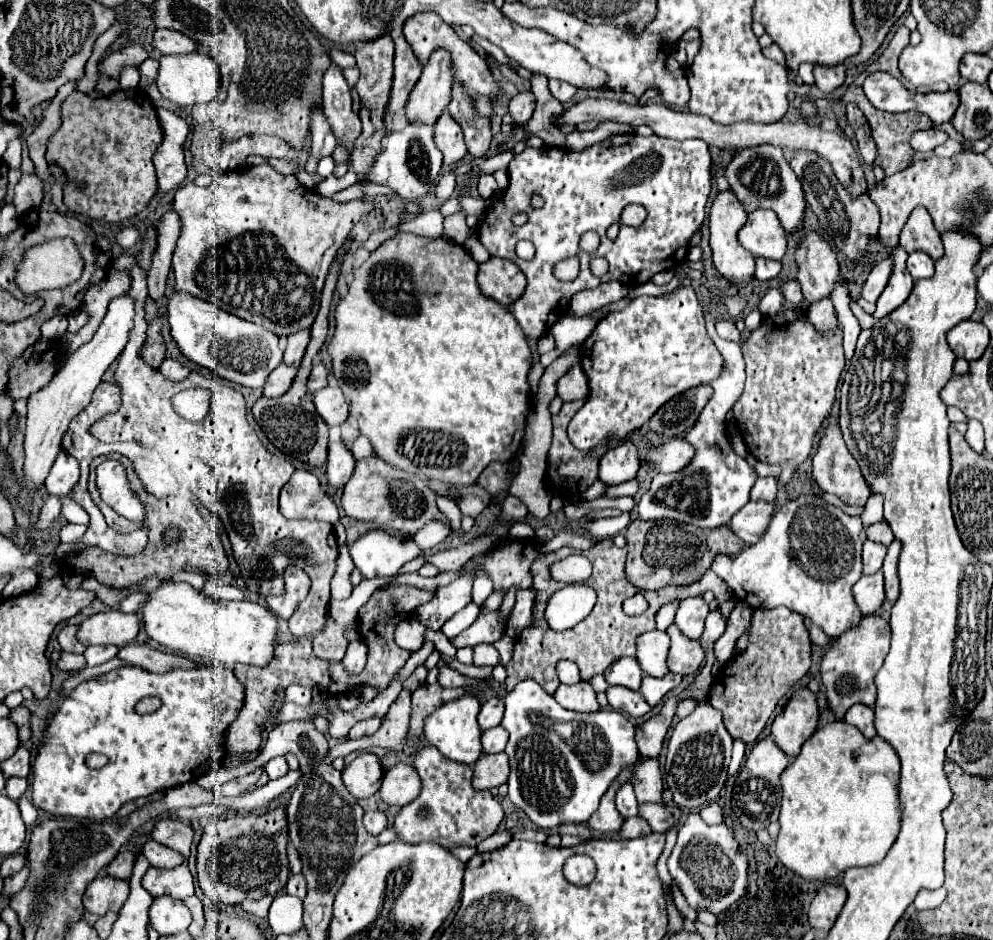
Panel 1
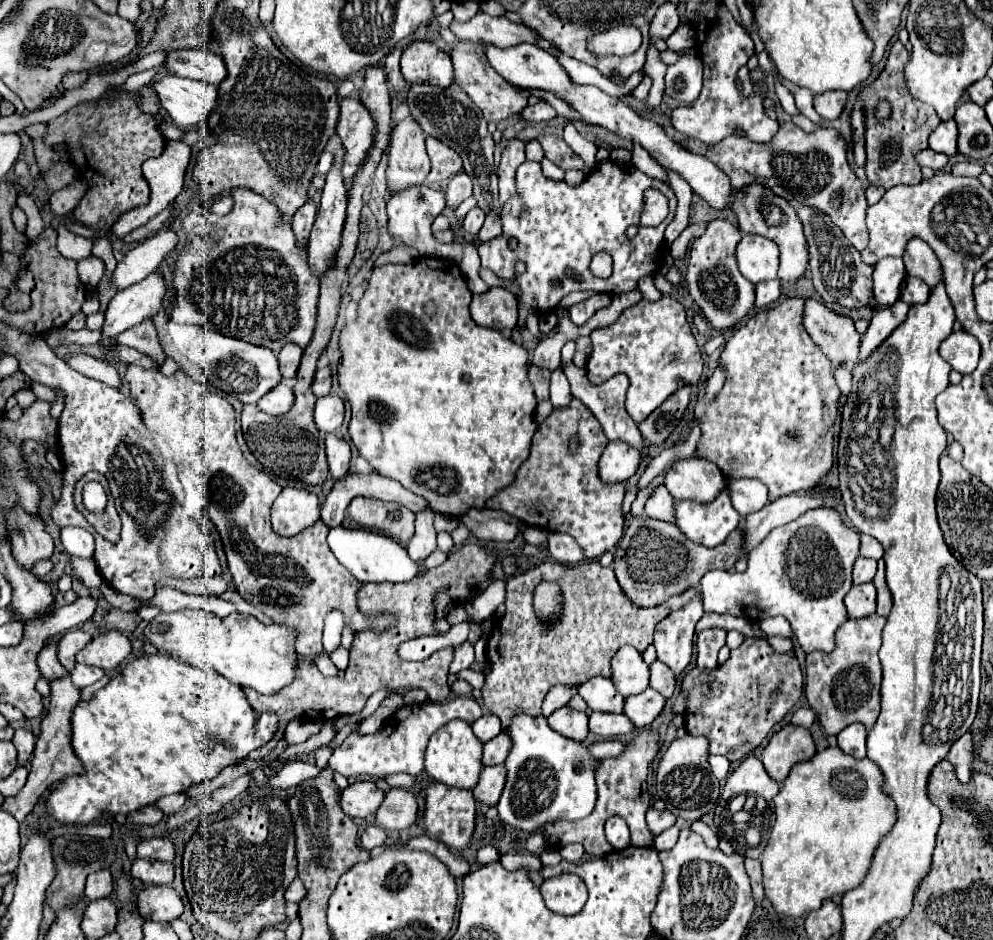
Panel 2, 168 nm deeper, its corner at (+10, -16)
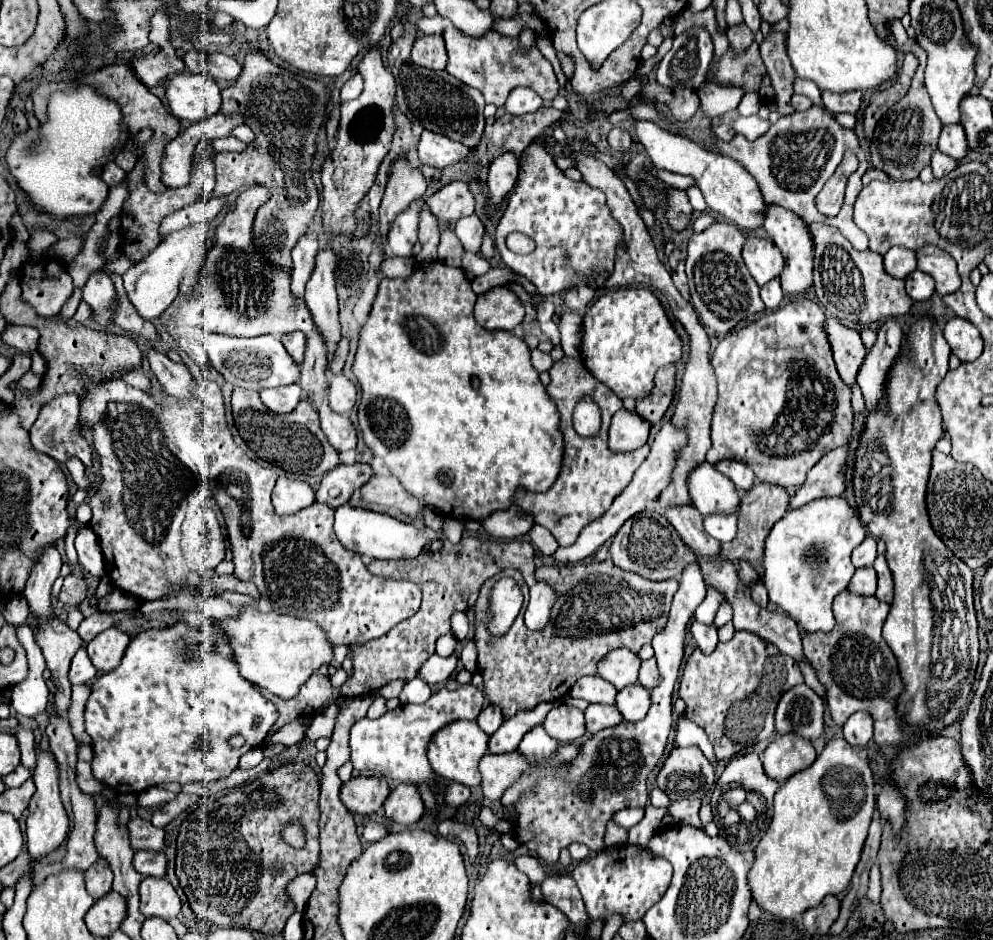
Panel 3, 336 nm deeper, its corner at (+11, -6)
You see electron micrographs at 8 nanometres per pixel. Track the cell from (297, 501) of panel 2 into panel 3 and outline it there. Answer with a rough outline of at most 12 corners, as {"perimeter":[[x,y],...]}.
{"perimeter":[[280,476],[272,504],[276,514],[296,514],[316,502],[314,490]]}

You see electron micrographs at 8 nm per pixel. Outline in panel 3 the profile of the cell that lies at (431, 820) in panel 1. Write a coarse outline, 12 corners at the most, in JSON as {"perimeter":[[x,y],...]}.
{"perimeter":[[450,784],[444,790],[448,806],[462,806],[470,790],[462,784]]}

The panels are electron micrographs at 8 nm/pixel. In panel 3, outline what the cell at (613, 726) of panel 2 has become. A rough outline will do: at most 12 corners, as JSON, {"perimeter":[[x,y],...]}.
{"perimeter":[[590,704],[586,730],[596,734],[620,724],[624,718],[616,706]]}

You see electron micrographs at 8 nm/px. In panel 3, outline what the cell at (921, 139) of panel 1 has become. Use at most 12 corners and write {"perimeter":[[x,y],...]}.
{"perimeter":[[936,150],[932,154],[930,166],[934,176],[942,178],[954,166],[954,158]]}

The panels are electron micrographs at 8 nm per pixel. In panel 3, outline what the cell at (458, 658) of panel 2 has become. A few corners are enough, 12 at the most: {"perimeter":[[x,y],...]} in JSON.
{"perimeter":[[434,654],[422,666],[426,684],[446,682],[456,670],[458,656]]}

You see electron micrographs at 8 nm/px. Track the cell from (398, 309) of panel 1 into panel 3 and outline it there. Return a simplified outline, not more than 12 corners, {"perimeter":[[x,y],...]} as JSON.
{"perimeter":[[462,268],[382,278],[358,426],[448,518],[558,476],[558,412]]}

